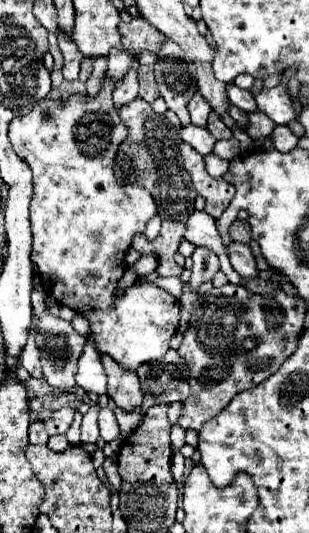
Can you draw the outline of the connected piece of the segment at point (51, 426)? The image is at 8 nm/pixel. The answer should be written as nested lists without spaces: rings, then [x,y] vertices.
[[[67,406],[67,408],[61,408],[61,410],[53,412],[53,414],[51,414],[51,418],[49,418],[49,420],[45,420],[47,434],[49,434],[49,436],[65,434],[65,432],[67,432],[67,428],[71,426],[71,422],[73,422],[73,414],[75,414],[75,410],[73,410],[71,406]]]

